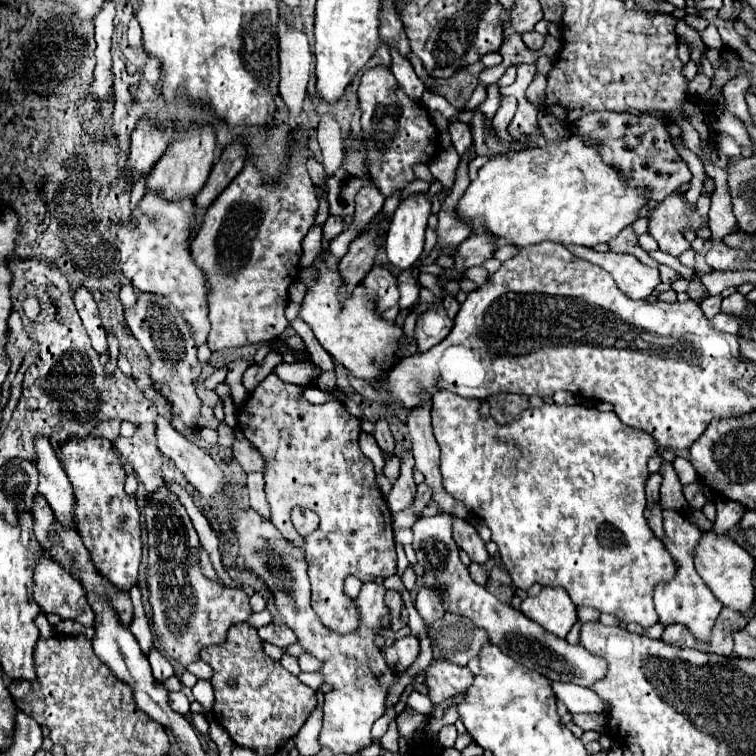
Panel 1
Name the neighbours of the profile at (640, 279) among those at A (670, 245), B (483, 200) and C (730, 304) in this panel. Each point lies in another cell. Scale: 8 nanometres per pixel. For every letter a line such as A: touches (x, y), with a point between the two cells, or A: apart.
A: apart
B: touches (580, 245)
C: apart

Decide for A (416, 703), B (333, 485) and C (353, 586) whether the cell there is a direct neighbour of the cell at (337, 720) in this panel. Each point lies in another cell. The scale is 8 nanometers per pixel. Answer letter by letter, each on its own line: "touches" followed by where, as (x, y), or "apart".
A: apart
B: touches (310, 586)
C: touches (359, 591)

